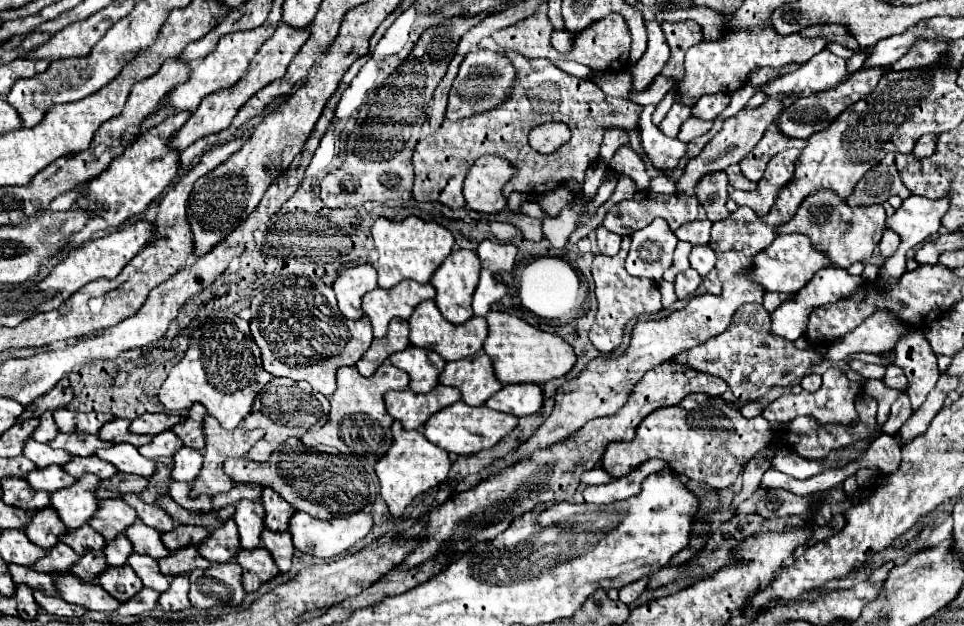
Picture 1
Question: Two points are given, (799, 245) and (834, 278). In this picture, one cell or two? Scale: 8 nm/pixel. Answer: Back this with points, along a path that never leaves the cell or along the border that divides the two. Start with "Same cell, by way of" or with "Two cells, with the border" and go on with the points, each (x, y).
Two cells, with the border (793, 296), (800, 293), (801, 289), (804, 289), (805, 285), (808, 285), (809, 281), (820, 270), (832, 268), (833, 266)

